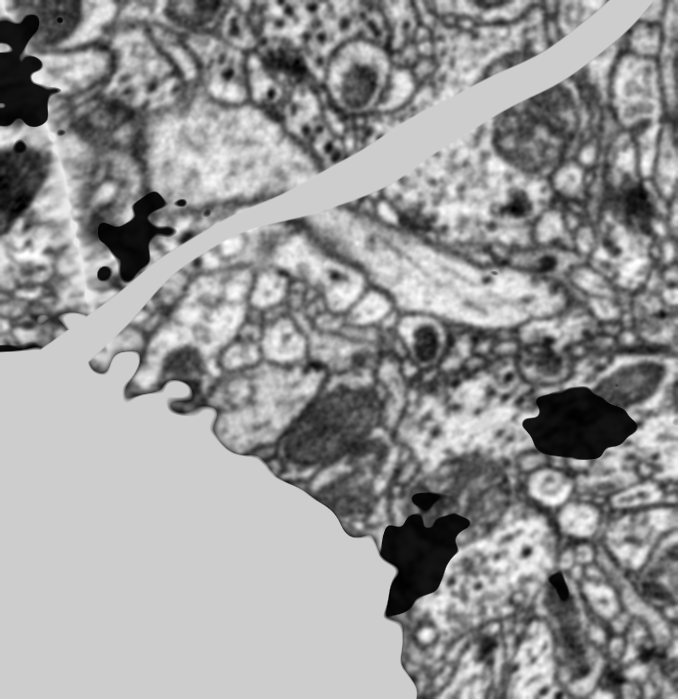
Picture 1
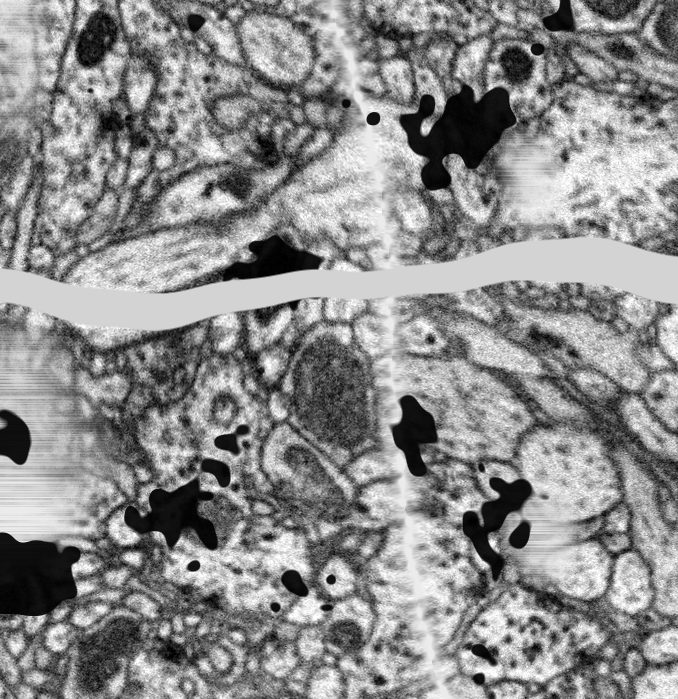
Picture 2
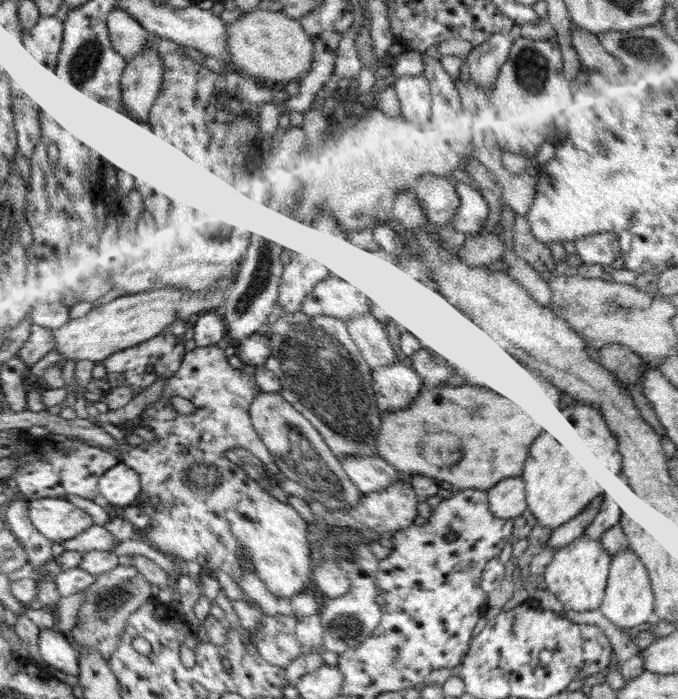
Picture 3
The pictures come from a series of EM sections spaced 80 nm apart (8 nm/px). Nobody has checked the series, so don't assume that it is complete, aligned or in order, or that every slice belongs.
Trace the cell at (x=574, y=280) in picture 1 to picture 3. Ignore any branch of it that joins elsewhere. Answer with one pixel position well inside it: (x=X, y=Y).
(x=41, y=344)

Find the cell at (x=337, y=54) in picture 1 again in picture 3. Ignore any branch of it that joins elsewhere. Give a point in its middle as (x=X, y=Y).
(x=265, y=43)

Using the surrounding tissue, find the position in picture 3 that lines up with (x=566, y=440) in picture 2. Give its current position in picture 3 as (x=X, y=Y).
(x=576, y=406)

